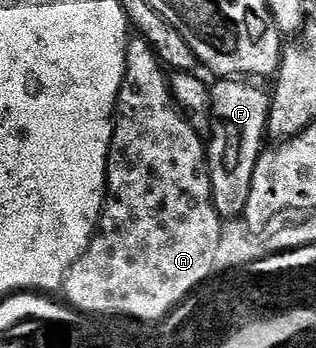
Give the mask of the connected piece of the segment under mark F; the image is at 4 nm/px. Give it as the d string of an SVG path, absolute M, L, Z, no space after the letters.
M219 77L214 82L210 84L211 120L209 128L211 127L211 139L209 135L205 143L207 172L211 178L211 196L220 219L242 219L245 213L245 205L249 205L249 189L253 185L253 169L265 147L263 139L265 140L267 135L267 118L271 108L271 95L268 92L263 92L255 84L258 82L248 81L243 77Z

